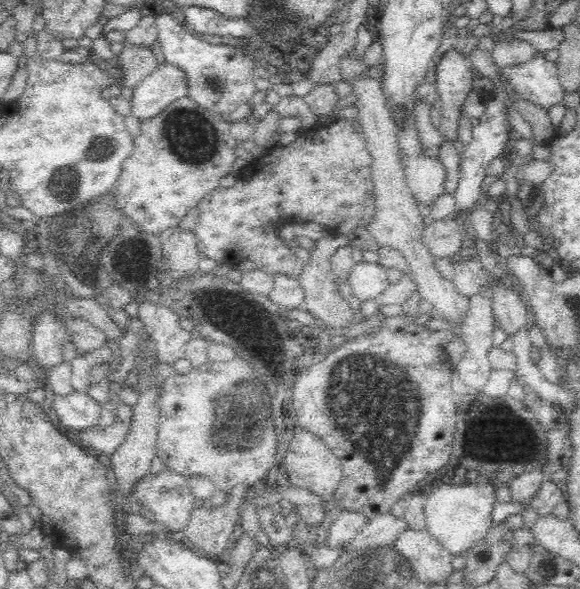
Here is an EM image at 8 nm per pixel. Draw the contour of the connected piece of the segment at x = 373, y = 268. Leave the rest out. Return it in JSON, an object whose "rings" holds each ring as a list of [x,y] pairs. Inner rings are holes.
{"rings":[[[360,262],[352,268],[350,274],[350,288],[358,302],[376,300],[384,294],[384,290],[390,286],[390,270],[386,270],[380,264]]]}

